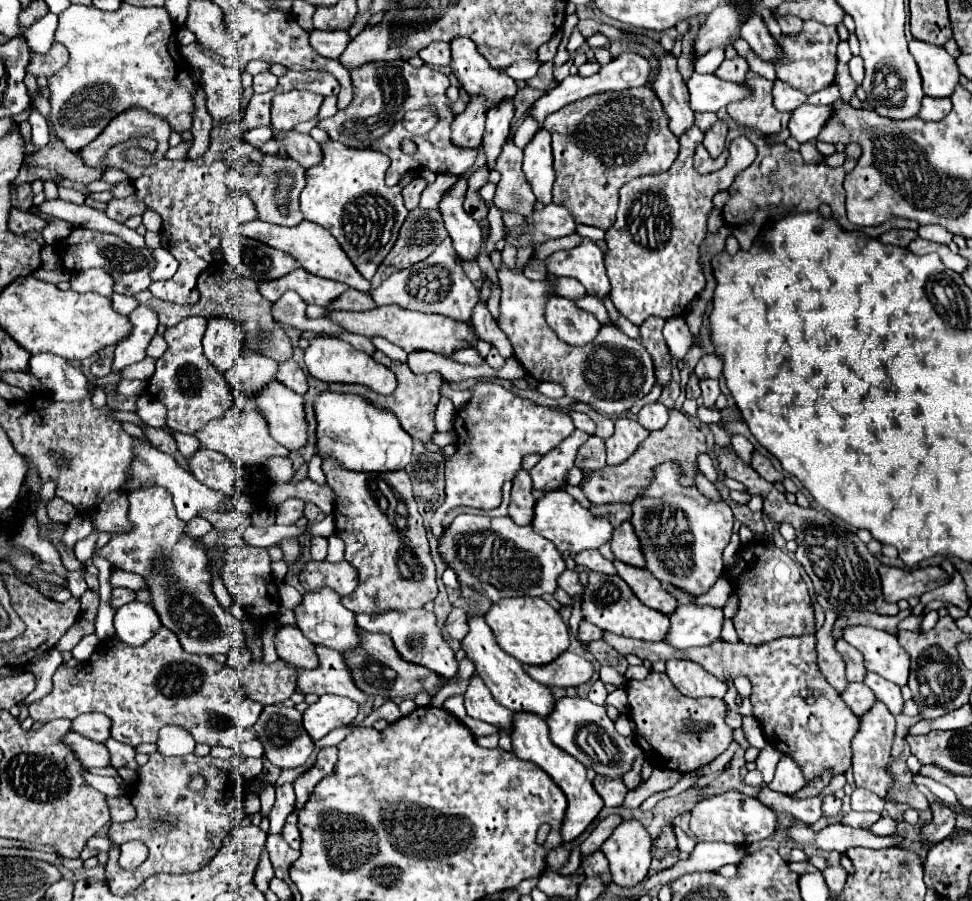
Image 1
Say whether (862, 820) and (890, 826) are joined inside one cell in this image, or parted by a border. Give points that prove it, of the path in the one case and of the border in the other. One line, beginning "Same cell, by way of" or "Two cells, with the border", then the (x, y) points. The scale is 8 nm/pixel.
Two cells, with the border (870, 829), (870, 826), (872, 826), (874, 822), (878, 822), (878, 820), (882, 817), (883, 813)

